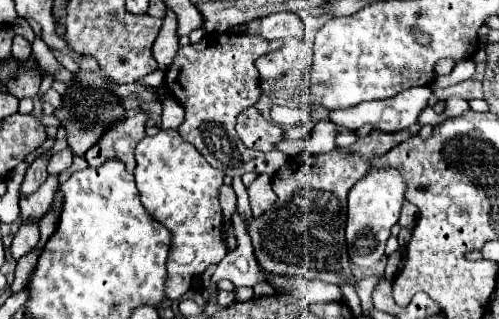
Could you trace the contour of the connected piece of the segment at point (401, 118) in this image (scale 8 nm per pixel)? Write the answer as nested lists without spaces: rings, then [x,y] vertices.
[[[412,87],[408,91],[402,91],[400,95],[392,97],[392,99],[384,99],[384,101],[364,101],[356,107],[348,107],[348,109],[336,109],[328,113],[328,119],[334,125],[346,127],[346,129],[360,129],[362,125],[372,125],[378,131],[384,133],[396,133],[402,129],[412,127],[414,123],[418,123],[420,113],[428,107],[428,99],[432,97],[430,87]]]

